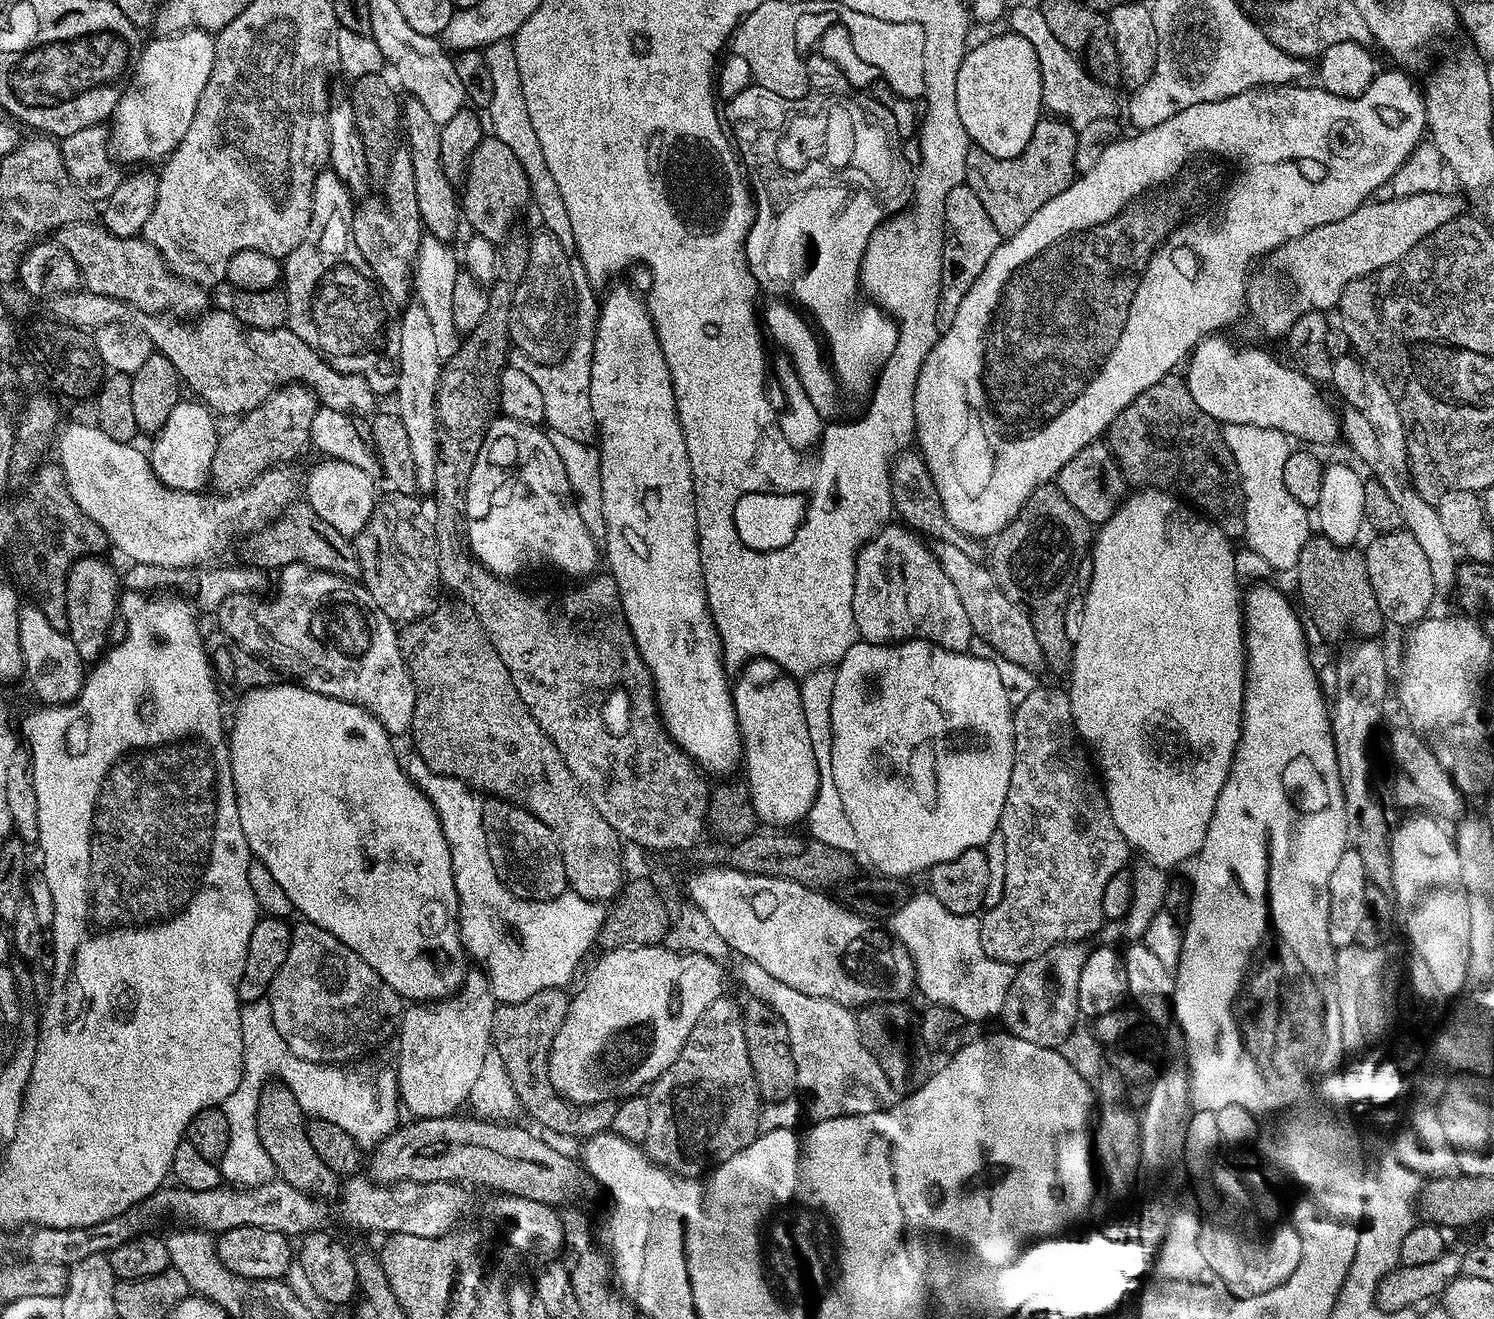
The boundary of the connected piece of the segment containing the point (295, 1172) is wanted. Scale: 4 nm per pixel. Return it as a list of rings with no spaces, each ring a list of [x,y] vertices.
[[[268,1086],[261,1091],[257,1126],[258,1136],[262,1146],[266,1148],[266,1154],[270,1154],[270,1162],[276,1167],[277,1177],[294,1186],[296,1190],[307,1192],[313,1198],[335,1197],[338,1192],[338,1177],[330,1170],[330,1166],[326,1166],[326,1162],[322,1162],[322,1158],[318,1158],[314,1146],[310,1146],[306,1114],[292,1097],[290,1089],[275,1087]]]

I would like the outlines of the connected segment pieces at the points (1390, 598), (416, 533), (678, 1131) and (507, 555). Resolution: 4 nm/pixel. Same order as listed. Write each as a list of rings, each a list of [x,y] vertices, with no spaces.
[[[1406,530],[1376,534],[1371,538],[1373,540],[1369,542],[1368,548],[1363,549],[1364,561],[1370,574],[1370,586],[1374,590],[1385,621],[1389,625],[1419,624],[1433,611],[1432,599],[1437,599],[1438,596],[1422,546],[1418,546],[1414,534]]]
[[[395,490],[389,493],[377,499],[366,526],[354,537],[354,543],[360,563],[359,579],[378,608],[384,608],[389,616],[396,617],[396,624],[402,626],[410,616],[421,612],[425,596],[437,589],[440,579],[438,542],[432,516],[424,513],[419,499]]]
[[[721,998],[706,1006],[674,1066],[663,1072],[647,1093],[650,1127],[642,1147],[654,1164],[676,1176],[703,1177],[713,1166],[738,1154],[760,1135],[758,1118],[762,1097],[748,1057],[744,1014],[739,1003],[736,1005],[728,999]]]
[[[496,418],[489,424],[482,450],[478,450],[478,458],[474,462],[474,470],[470,470],[464,515],[468,547],[472,550],[475,563],[494,576],[520,578],[516,576],[549,564],[568,576],[587,578],[597,571],[596,563],[599,560],[601,563],[602,552],[597,537],[579,517],[576,499],[567,481],[562,458],[558,458],[558,450],[551,445],[547,431],[531,424],[507,418]]]

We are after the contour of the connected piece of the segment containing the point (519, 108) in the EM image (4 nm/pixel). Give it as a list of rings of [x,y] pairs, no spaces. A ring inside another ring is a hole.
[[[511,39],[499,40],[483,49],[483,53],[486,67],[490,69],[490,78],[494,82],[494,98],[490,98],[490,106],[486,110],[491,135],[506,142],[506,146],[514,150],[514,158],[522,162],[522,170],[526,170],[528,175],[530,200],[533,205],[536,203],[536,208],[540,211],[543,231],[558,238],[558,246],[562,246],[564,252],[575,253],[574,229],[570,227],[570,214],[566,214],[566,202],[562,202],[562,194],[558,194],[558,182],[554,182],[550,170],[546,170],[546,158],[542,158],[542,146],[538,146],[538,134],[534,134],[534,122],[530,122],[530,114],[526,110],[515,43]]]

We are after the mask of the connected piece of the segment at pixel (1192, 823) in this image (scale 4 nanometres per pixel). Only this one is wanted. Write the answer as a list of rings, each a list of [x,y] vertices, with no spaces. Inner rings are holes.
[[[1140,488],[1133,492],[1136,493],[1133,496],[1131,493],[1113,516],[1099,525],[1095,533],[1094,547],[1090,552],[1094,562],[1094,578],[1084,599],[1084,610],[1078,616],[1080,629],[1074,632],[1070,669],[1072,681],[1066,685],[1066,693],[1076,735],[1090,749],[1098,765],[1098,776],[1110,806],[1110,814],[1114,818],[1114,826],[1118,826],[1118,834],[1122,834],[1129,849],[1135,855],[1137,852],[1147,863],[1153,864],[1155,868],[1173,870],[1187,860],[1189,863],[1200,851],[1202,842],[1206,842],[1206,830],[1210,826],[1218,794],[1222,794],[1222,786],[1234,762],[1236,751],[1228,752],[1228,760],[1216,760],[1216,756],[1224,756],[1224,744],[1220,744],[1220,720],[1224,720],[1224,724],[1232,724],[1228,716],[1236,716],[1239,724],[1242,722],[1246,667],[1242,590],[1240,592],[1241,583],[1235,570],[1237,549],[1232,548],[1233,541],[1217,524],[1170,492],[1161,492],[1159,488]]]

